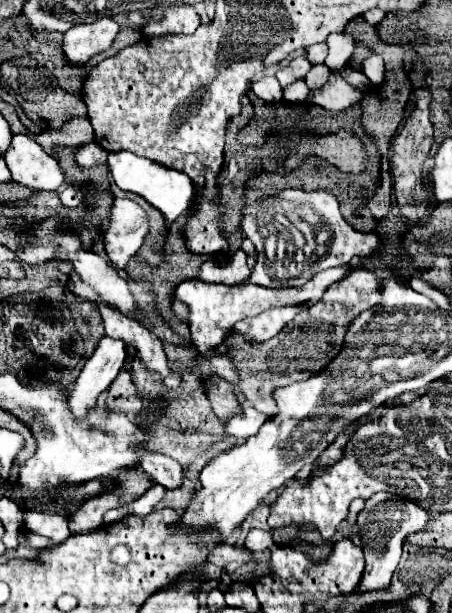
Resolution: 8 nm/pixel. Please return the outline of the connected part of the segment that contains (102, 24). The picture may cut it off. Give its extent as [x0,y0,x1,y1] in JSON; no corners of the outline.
[64,17,118,63]

